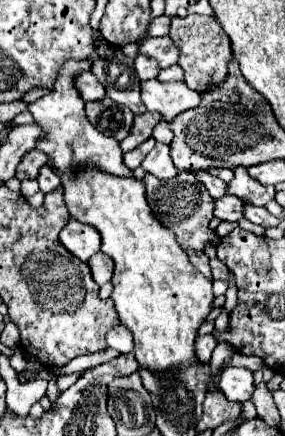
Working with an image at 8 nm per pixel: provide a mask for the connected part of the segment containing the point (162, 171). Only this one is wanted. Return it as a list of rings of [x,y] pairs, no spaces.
[[[164,144],[154,146],[154,150],[144,158],[142,168],[160,180],[170,180],[178,174],[178,170],[170,158],[170,146],[164,146]]]

